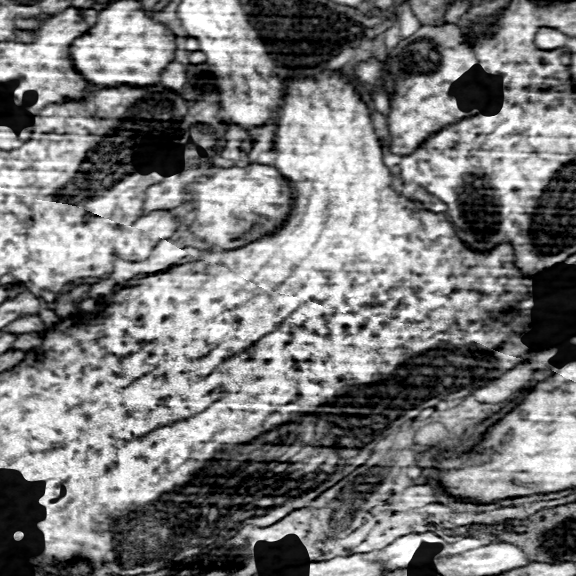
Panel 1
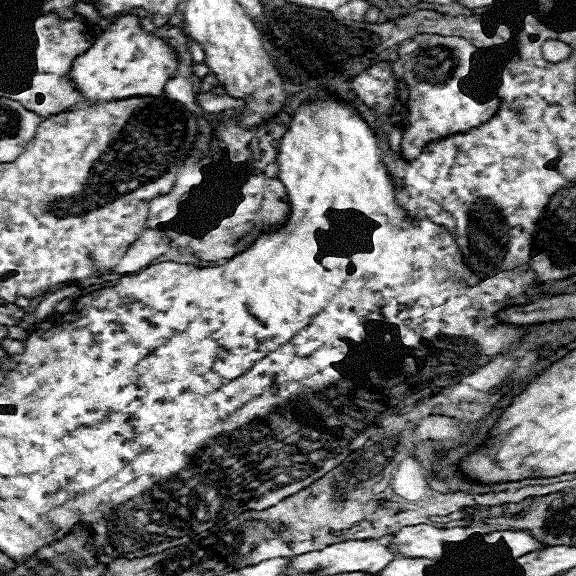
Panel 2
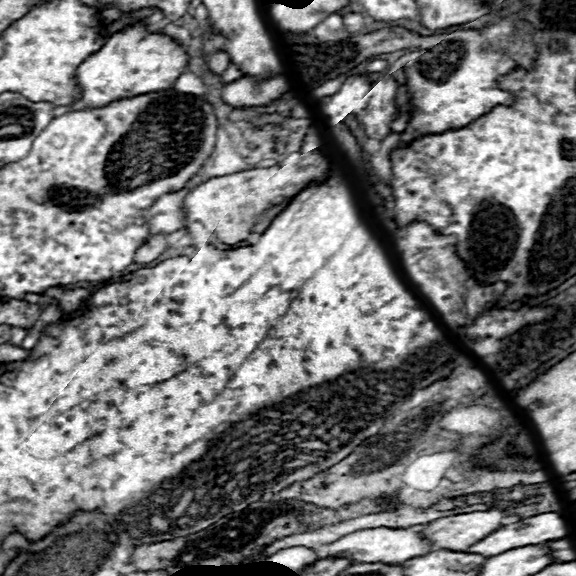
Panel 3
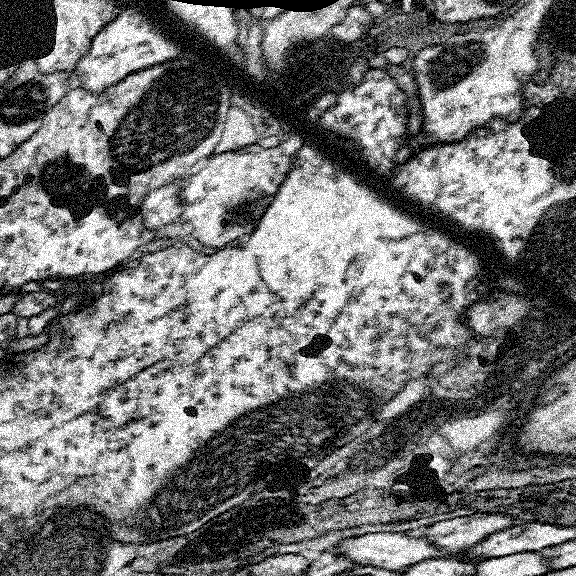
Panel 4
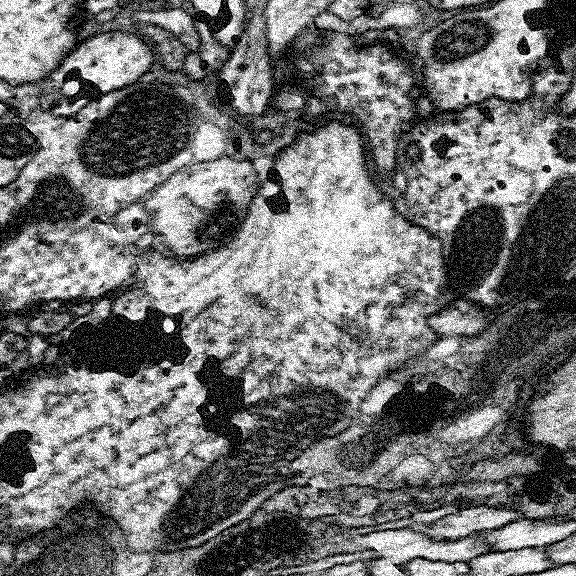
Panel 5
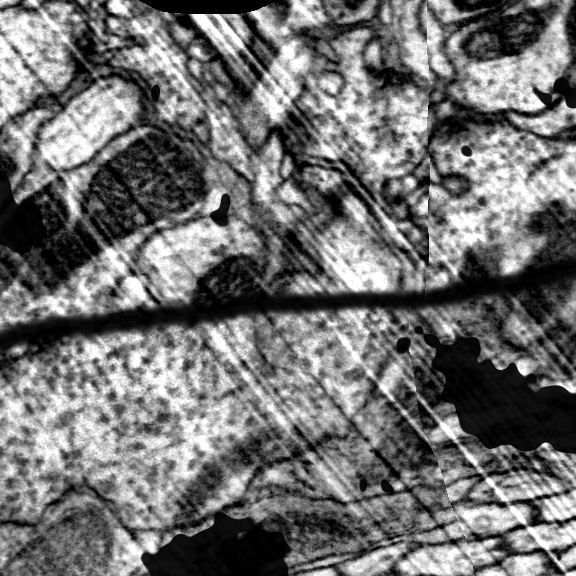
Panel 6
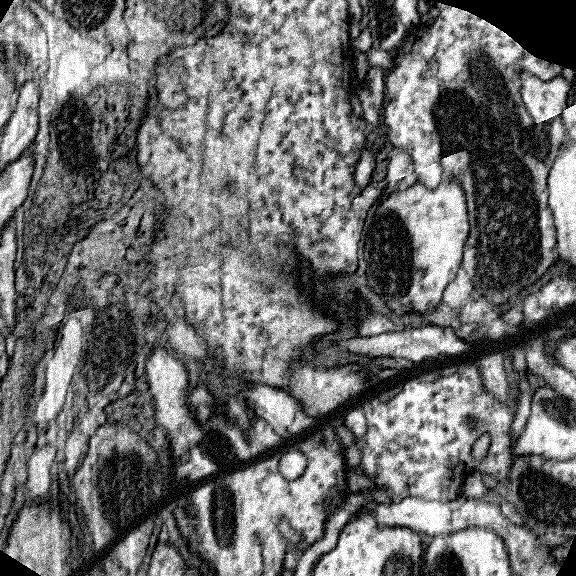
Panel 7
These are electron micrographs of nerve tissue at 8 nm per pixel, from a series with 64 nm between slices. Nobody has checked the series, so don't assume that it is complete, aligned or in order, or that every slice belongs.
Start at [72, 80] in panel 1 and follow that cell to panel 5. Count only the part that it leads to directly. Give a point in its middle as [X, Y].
[21, 36]

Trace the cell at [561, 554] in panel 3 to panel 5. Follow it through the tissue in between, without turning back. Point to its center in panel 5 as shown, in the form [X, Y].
[575, 549]

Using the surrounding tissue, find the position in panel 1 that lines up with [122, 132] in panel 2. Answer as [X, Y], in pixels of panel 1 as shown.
[115, 121]

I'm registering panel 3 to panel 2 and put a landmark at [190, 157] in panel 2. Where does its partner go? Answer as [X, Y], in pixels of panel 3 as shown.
[203, 152]

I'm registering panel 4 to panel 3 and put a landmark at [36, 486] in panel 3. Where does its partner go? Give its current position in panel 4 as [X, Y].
[25, 492]

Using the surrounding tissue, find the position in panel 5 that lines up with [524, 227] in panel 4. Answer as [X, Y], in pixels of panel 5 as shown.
[529, 195]

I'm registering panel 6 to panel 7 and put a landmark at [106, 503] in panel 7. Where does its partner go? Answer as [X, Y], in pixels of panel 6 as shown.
[563, 311]

